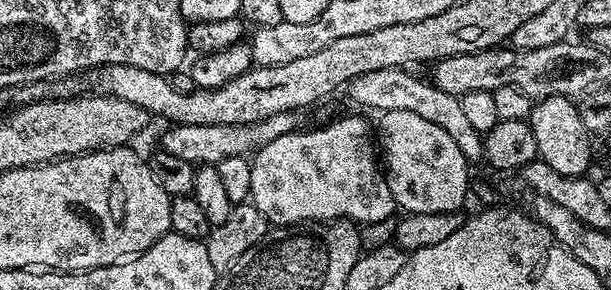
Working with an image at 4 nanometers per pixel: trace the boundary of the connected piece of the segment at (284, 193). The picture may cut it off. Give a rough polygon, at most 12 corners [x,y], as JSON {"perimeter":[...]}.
{"perimeter":[[359,115],[279,133],[251,159],[268,224],[396,214]]}

